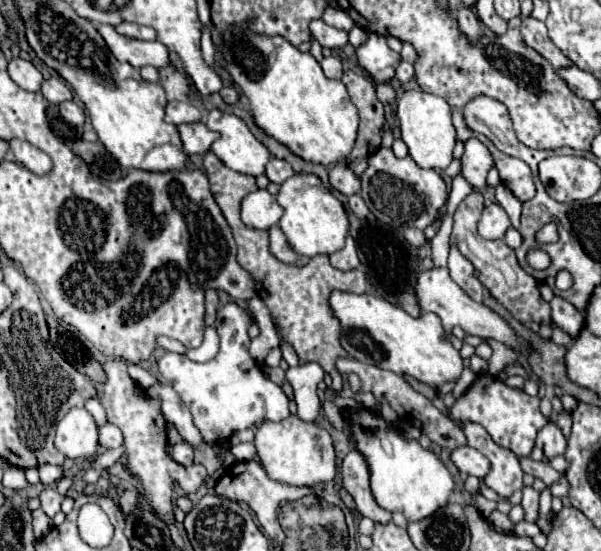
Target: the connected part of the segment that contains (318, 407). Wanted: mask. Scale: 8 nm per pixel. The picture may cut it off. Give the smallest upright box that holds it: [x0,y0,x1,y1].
[286,363,322,423]

